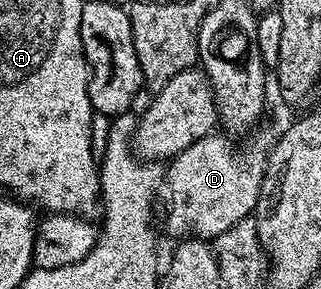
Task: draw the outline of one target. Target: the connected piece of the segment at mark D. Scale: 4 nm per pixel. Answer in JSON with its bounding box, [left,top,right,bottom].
[165,132,268,240]

